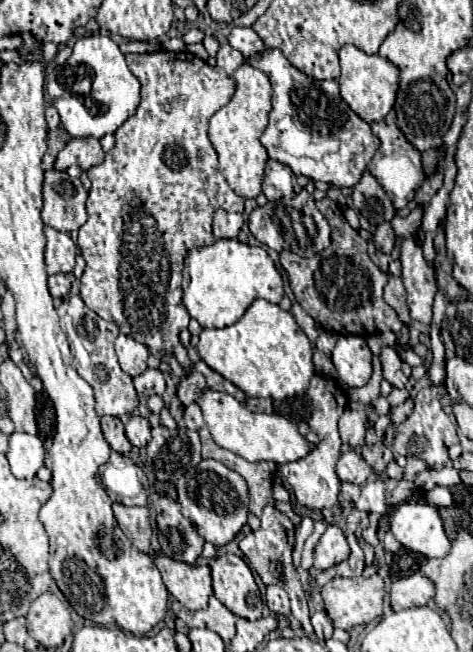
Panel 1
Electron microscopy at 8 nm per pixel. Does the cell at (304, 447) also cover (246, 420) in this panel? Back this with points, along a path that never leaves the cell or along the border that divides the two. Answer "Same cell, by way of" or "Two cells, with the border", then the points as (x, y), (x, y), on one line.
Same cell, by way of (273, 441), (250, 423)

